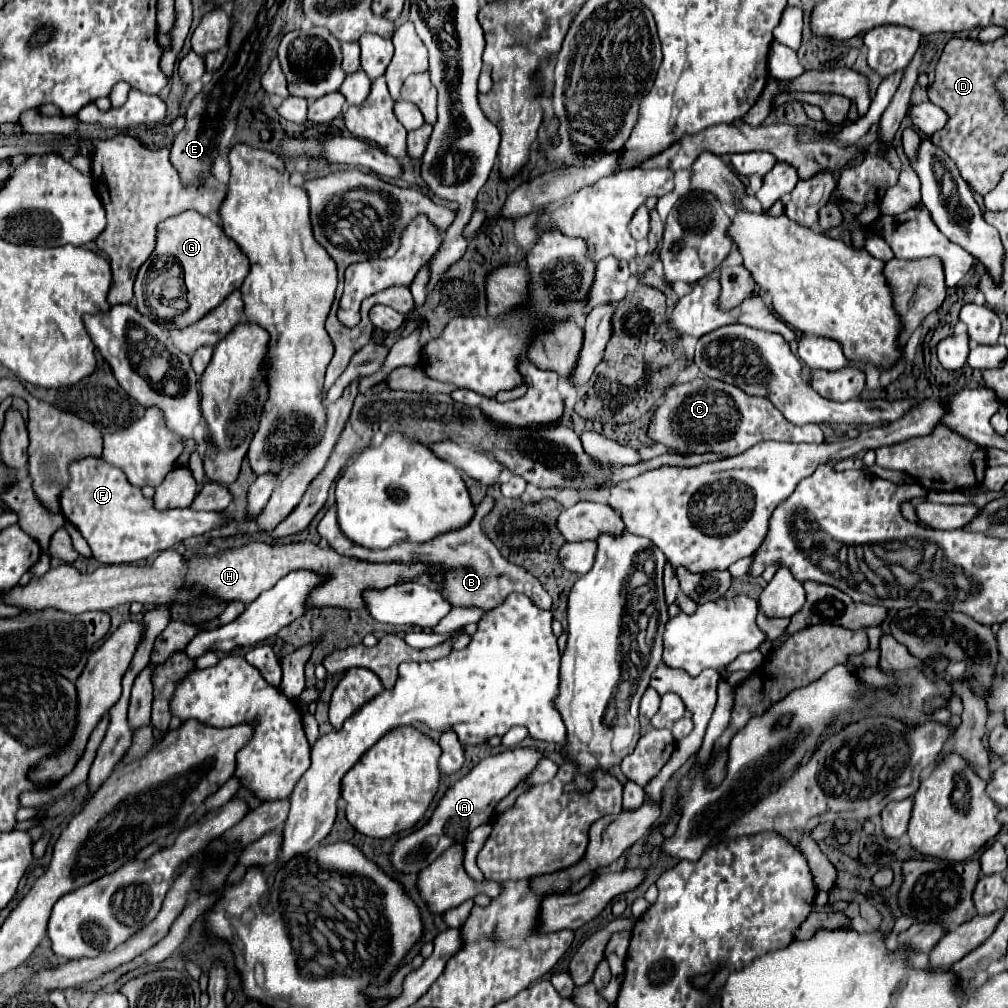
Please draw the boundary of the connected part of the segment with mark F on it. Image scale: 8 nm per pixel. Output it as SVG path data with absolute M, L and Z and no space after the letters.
M83 457L69 465L71 481L61 491L61 513L87 539L93 557L105 565L127 565L143 561L157 551L165 551L175 543L217 529L223 521L221 513L203 513L195 509L157 511L153 499L143 497L141 489L131 485L123 471L109 465L101 457Z

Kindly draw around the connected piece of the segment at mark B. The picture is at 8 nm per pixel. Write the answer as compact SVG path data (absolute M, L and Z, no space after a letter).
M487 497L479 505L475 505L475 517L467 525L441 533L439 537L425 541L425 543L403 541L385 551L365 549L365 547L349 541L343 535L343 531L339 529L335 507L329 507L329 511L321 519L317 531L323 539L327 539L331 543L331 547L335 551L339 551L341 555L347 555L347 557L357 557L361 561L373 561L373 563L425 563L429 567L443 567L443 587L447 591L447 601L453 607L479 607L483 611L489 611L489 609L501 605L509 593L517 591L517 593L525 593L537 607L551 609L551 597L543 589L543 585L531 573L527 573L523 567L517 567L517 565L509 563L507 559L503 559L499 549L483 533L481 519L491 511L491 507L493 507L493 499Z

